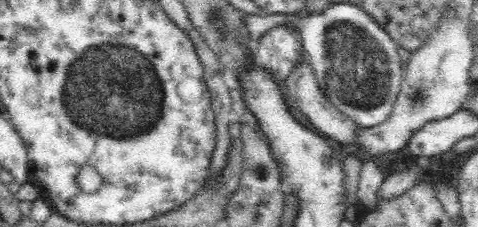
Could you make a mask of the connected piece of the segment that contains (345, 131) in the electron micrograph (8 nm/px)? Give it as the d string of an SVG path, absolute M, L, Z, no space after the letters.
M299 56L295 62L289 75L284 78L288 88L288 94L295 98L297 106L301 112L304 113L310 122L321 132L325 133L331 139L336 139L341 143L349 143L351 136L353 136L353 130L355 126L358 126L353 119L343 114L336 104L333 104L322 89L320 82L318 81L317 74L313 69L312 64L302 56Z

